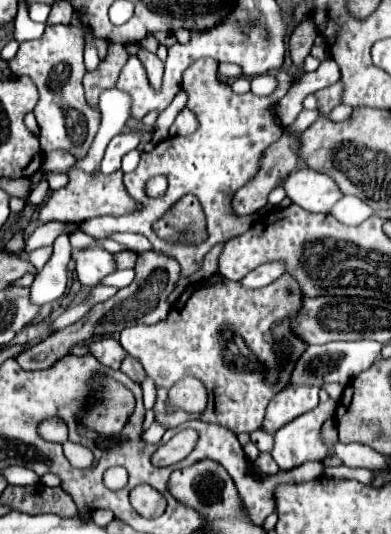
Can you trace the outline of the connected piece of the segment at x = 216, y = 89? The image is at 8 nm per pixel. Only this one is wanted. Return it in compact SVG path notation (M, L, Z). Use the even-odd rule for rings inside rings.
M201 59L195 61L185 77L183 77L183 89L189 93L187 107L195 113L199 127L191 135L175 135L161 141L151 153L141 155L141 163L133 173L125 173L123 183L129 191L129 197L139 201L139 209L121 215L121 217L95 217L85 221L79 231L91 235L91 237L109 237L109 233L143 233L151 243L153 251L157 253L169 253L171 257L177 257L181 265L181 277L189 277L195 273L205 257L205 253L215 243L225 243L233 237L243 235L251 223L253 217L237 217L231 213L231 197L237 189L247 185L261 169L261 159L265 149L275 143L283 135L283 125L277 121L277 103L287 95L293 77L287 71L277 71L277 89L267 95L259 97L255 93L243 93L237 95L231 91L229 85L221 83L217 77L217 63L213 59ZM155 175L165 175L169 181L167 193L163 197L151 199L145 195L143 187L147 179ZM183 195L195 195L203 207L205 221L207 221L207 239L203 243L181 243L181 241L165 241L155 235L151 225L171 207L175 205Z

